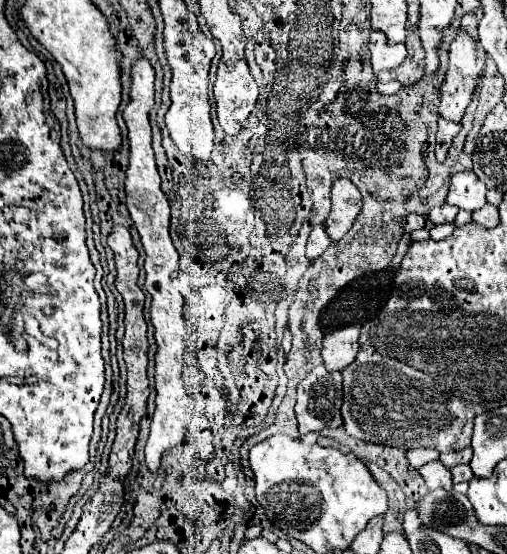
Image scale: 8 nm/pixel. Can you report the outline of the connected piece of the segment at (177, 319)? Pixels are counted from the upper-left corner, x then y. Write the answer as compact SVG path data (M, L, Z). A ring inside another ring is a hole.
M140 57L132 65L132 87L130 87L130 103L124 109L124 121L128 127L128 145L130 159L126 169L126 207L130 217L142 237L142 245L146 251L146 281L144 287L152 295L152 325L156 329L156 411L150 423L150 437L146 443L146 463L152 473L160 467L160 457L182 443L190 425L190 411L194 409L194 401L184 389L182 379L182 355L184 355L184 337L188 333L184 323L184 298L181 294L179 253L170 239L170 205L166 195L160 189L160 175L154 163L152 151L152 133L148 113L154 105L154 69L146 57Z

